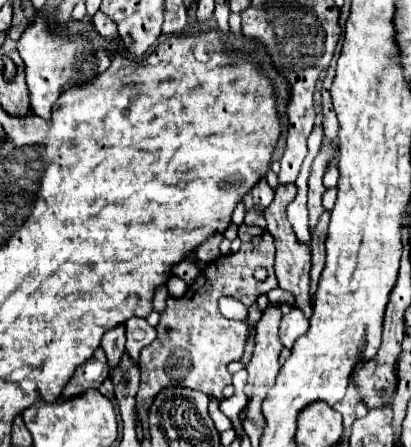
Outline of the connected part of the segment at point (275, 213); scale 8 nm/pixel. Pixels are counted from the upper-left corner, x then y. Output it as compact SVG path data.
M287 183L287 185L277 185L275 187L275 199L271 201L271 205L265 209L265 219L267 219L267 231L275 237L275 245L277 245L277 255L275 255L275 275L279 279L279 287L293 293L295 295L295 307L299 311L303 311L303 315L309 319L313 315L311 309L311 295L309 295L309 271L311 271L311 245L301 243L295 233L291 231L291 225L285 217L285 207L295 199L297 195L297 185L295 183Z

